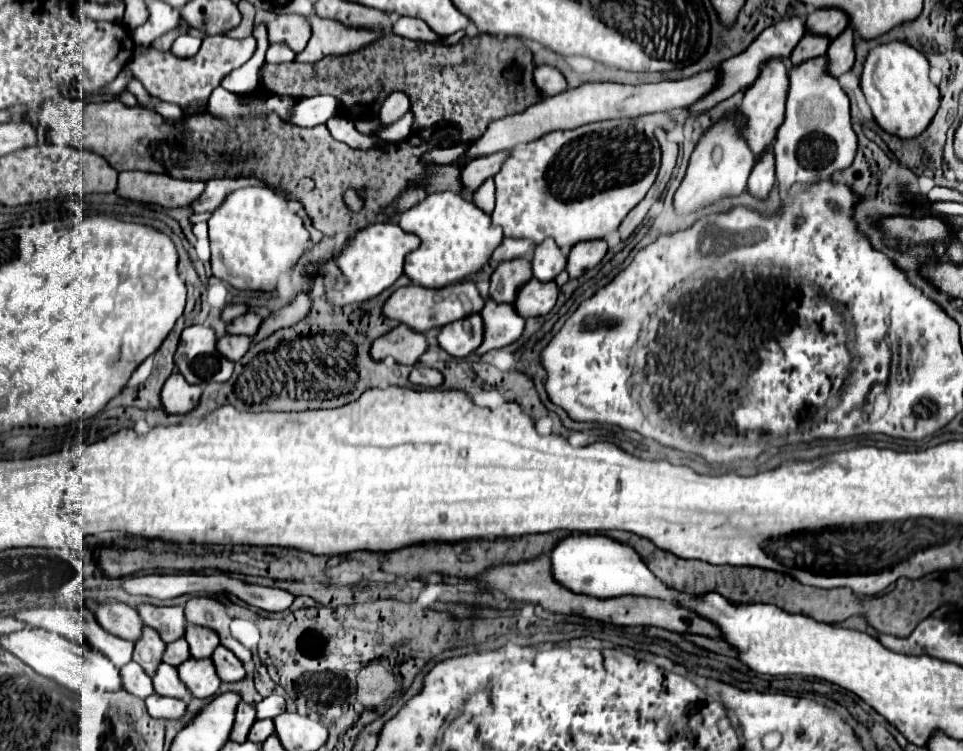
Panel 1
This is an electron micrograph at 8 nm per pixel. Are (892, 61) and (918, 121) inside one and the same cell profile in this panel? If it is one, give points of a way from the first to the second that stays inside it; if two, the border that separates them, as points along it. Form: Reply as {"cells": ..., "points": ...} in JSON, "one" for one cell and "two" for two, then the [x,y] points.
{"cells":"one","points":[[898,70]]}

